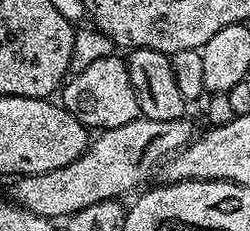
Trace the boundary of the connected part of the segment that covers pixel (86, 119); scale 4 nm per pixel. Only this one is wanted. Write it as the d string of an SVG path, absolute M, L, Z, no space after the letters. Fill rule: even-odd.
M112 54L95 60L83 72L72 75L64 83L59 94L60 105L64 106L75 120L82 122L90 131L100 132L119 128L119 124L131 124L139 116L135 90L129 78L126 61Z

